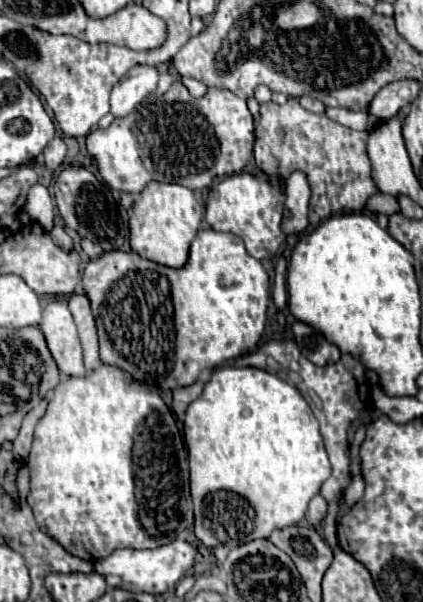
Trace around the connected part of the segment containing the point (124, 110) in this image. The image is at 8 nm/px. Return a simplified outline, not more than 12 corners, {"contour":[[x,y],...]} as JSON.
{"contour":[[155,66],[131,68],[111,92],[111,114],[127,116],[155,92]]}

